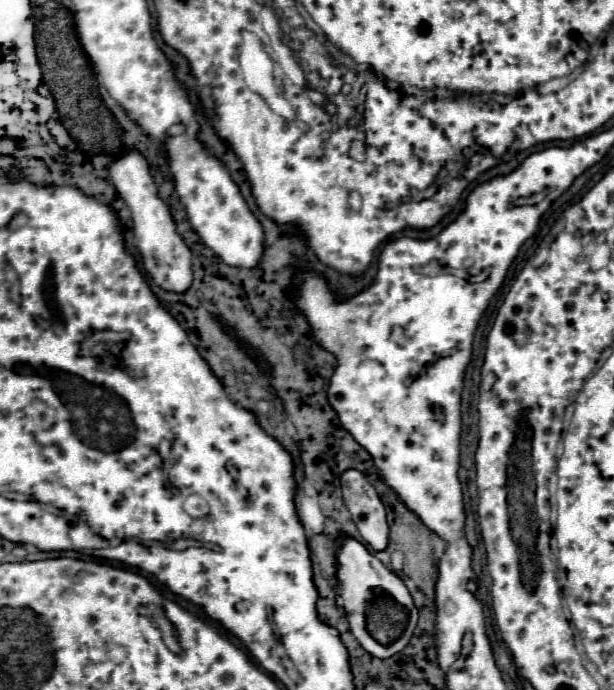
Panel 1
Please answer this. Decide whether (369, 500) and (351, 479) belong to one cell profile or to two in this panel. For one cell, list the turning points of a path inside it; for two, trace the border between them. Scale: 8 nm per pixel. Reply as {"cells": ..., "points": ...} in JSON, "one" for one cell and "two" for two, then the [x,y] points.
{"cells":"one","points":[[367,500]]}

